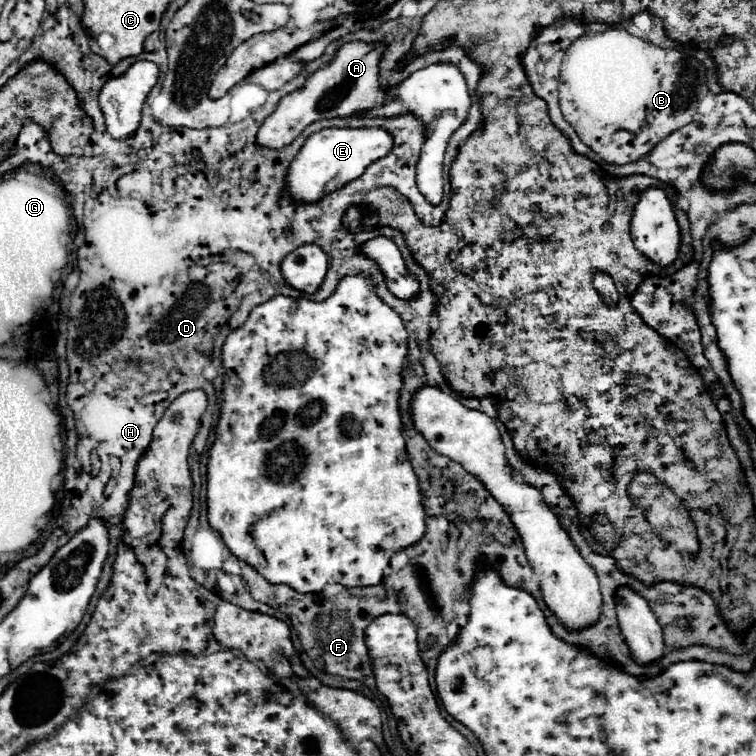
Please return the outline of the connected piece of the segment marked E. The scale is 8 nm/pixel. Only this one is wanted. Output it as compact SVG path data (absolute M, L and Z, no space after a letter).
M345 127L321 129L313 133L297 153L287 173L287 193L295 193L299 201L319 201L323 193L331 193L345 183L357 179L367 165L385 157L393 149L393 135L381 127Z

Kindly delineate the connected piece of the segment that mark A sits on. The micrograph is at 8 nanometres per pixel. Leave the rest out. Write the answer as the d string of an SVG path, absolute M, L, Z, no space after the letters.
M349 41L343 43L327 67L317 69L305 81L305 85L293 93L287 93L273 115L259 127L257 141L271 149L281 149L295 141L301 131L319 119L349 117L367 113L371 117L395 117L395 113L415 113L423 117L427 125L427 137L417 163L417 187L419 191L437 205L443 197L443 159L451 135L465 123L471 107L469 89L465 77L455 63L433 63L409 75L403 83L385 89L379 81L379 63L387 49L387 43Z

